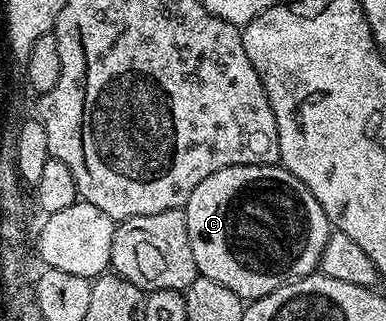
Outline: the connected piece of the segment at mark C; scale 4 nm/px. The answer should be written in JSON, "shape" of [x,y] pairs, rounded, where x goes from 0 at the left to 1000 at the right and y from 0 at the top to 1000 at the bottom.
{"shape":[[[598,517],[534,548],[492,623],[472,648],[482,685],[482,723],[492,735],[492,785],[503,785],[503,822],[516,863],[565,872],[575,897],[596,897],[635,935],[676,928],[746,879],[767,879],[811,850],[826,832],[834,773],[855,726],[855,695],[834,636],[813,623],[803,586],[772,561],[733,517]]]}

